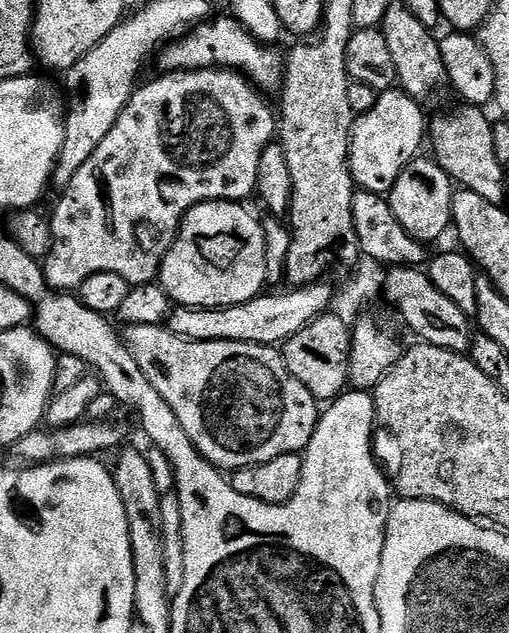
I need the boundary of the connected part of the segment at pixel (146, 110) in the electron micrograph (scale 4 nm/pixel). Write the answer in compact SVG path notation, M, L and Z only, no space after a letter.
M198 69L195 71L177 71L164 73L157 81L149 85L141 84L129 99L127 107L118 115L118 123L110 127L110 135L98 143L94 155L78 167L78 175L68 185L67 189L59 194L60 202L56 205L56 214L50 217L52 225L52 249L42 261L44 279L52 291L76 291L80 288L81 281L90 279L90 275L98 275L102 271L110 271L114 275L122 275L122 279L128 281L129 286L150 285L159 278L160 264L164 256L170 251L170 247L176 242L176 234L180 232L180 224L195 205L201 205L207 201L235 201L247 202L247 197L257 192L259 163L262 153L268 145L273 144L278 133L278 117L268 106L268 101L263 92L257 89L251 81L242 73L231 69Z

